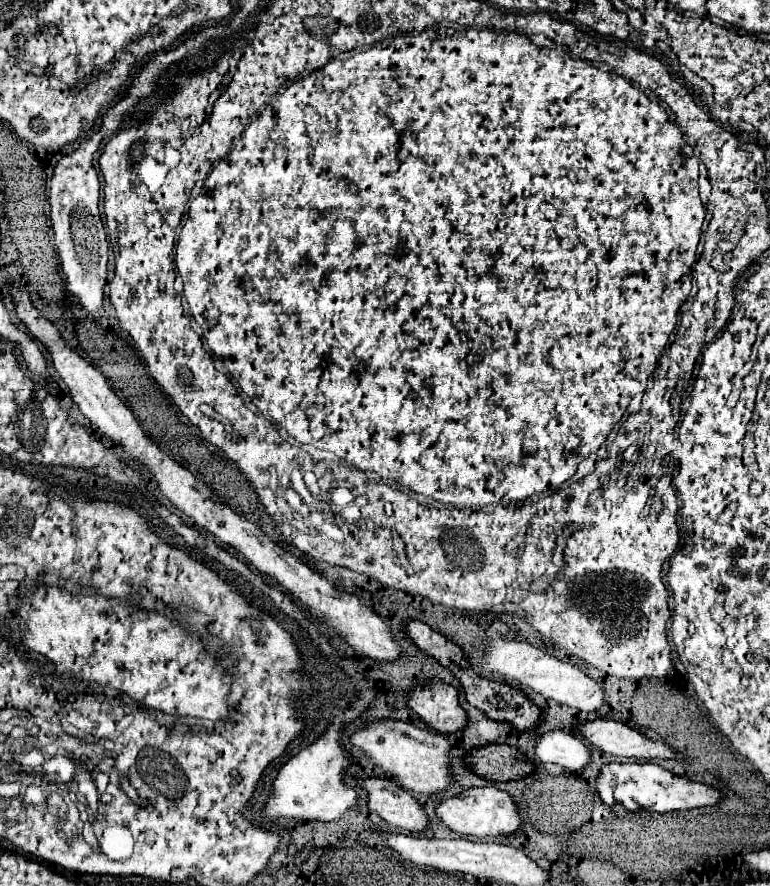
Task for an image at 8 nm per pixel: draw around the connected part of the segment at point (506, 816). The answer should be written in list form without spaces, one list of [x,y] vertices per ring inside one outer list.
[[[471,787],[463,791],[461,795],[453,795],[437,803],[435,807],[437,819],[443,823],[443,827],[461,833],[461,835],[473,835],[473,837],[491,837],[491,835],[511,835],[519,831],[521,819],[517,815],[517,809],[511,801],[511,797],[505,791],[499,791],[495,787]]]

